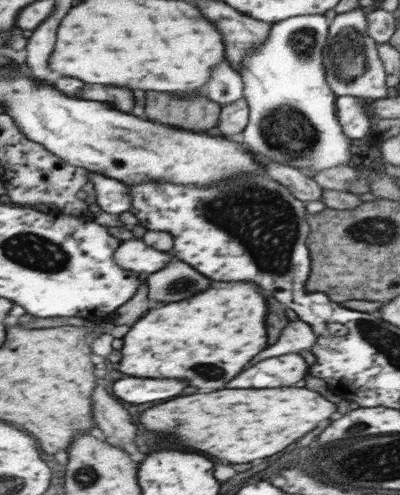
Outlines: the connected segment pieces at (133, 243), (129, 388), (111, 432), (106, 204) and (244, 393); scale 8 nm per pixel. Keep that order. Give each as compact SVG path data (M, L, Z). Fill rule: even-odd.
M132 238L122 241L115 250L115 263L124 270L131 270L142 274L152 274L162 270L174 258L170 252L160 252L150 248L142 239Z
M122 378L112 384L114 397L130 404L144 404L156 400L170 400L178 396L188 384L180 380L152 380L152 378Z
M96 386L96 390L92 392L94 420L106 434L106 442L123 449L134 440L136 426L132 424L132 418L128 418L128 410L120 402L116 402L104 388Z
M92 173L89 181L94 185L97 204L104 212L122 214L129 210L131 194L122 181L98 173Z
M226 388L152 406L140 414L140 424L164 438L164 444L176 442L176 446L204 452L232 464L246 464L284 450L334 412L334 402L306 388Z

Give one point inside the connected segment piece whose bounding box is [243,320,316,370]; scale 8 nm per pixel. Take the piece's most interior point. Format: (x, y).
(297, 336)

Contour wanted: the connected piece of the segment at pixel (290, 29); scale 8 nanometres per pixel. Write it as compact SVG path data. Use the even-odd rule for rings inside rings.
M304 14L280 20L280 23L271 25L266 40L240 61L243 97L247 100L249 119L238 140L250 152L264 155L280 164L288 164L303 172L306 168L318 172L336 166L349 166L352 158L352 139L343 133L339 123L335 105L337 95L332 92L326 80L326 70L323 66L329 24L330 21L323 14Z

